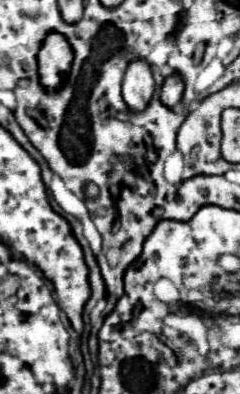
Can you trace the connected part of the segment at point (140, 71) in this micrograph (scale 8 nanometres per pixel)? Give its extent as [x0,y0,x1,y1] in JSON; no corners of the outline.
[122,57,154,111]

